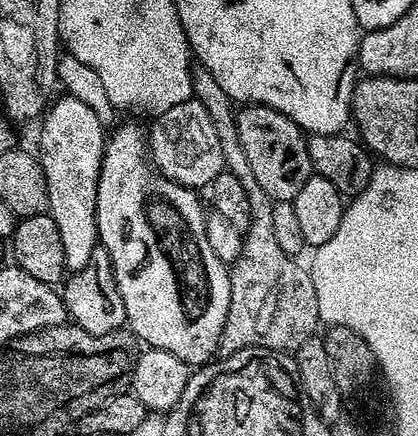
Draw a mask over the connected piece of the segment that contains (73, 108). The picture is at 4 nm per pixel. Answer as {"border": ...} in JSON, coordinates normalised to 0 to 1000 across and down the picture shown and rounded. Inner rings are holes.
{"border":[[[160,213],[146,220],[144,229],[136,225],[108,252],[93,284],[98,291],[91,362],[110,406],[112,491],[122,493],[129,516],[139,516],[156,615],[179,626],[206,612],[206,599],[215,599],[215,580],[225,580],[239,544],[230,514],[230,454],[254,326],[254,291],[234,278],[234,259],[187,232],[187,222]]]}

